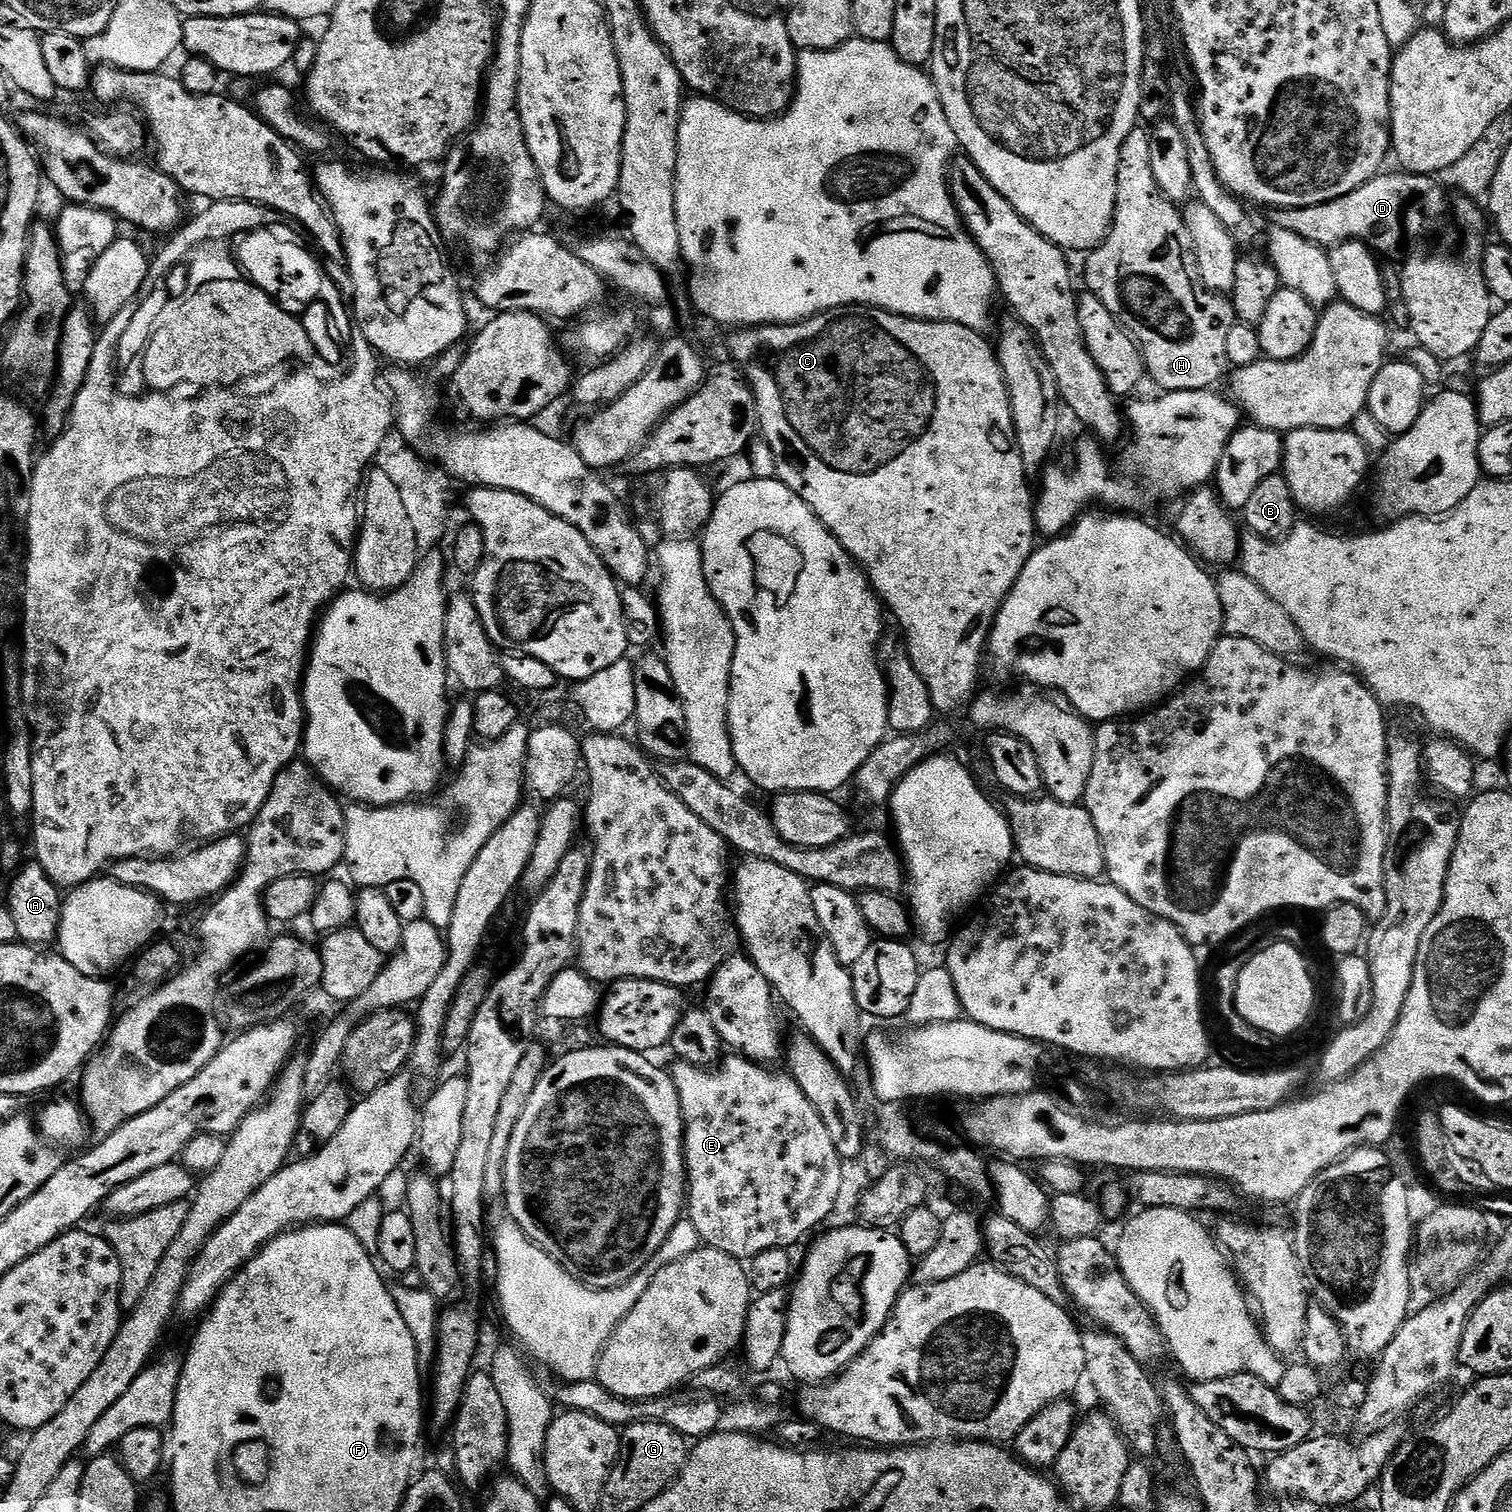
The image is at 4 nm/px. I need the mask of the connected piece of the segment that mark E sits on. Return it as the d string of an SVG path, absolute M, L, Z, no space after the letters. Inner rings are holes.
M728 1054L720 1063L709 1068L695 1068L693 1064L683 1062L673 1063L670 1075L674 1086L678 1090L678 1098L682 1106L682 1118L684 1119L684 1165L688 1171L688 1195L686 1197L686 1219L694 1222L694 1228L698 1230L701 1241L707 1247L714 1250L722 1250L722 1254L730 1254L738 1261L750 1262L762 1250L774 1250L775 1248L795 1249L795 1244L803 1236L811 1237L816 1227L827 1216L831 1217L835 1210L838 1190L841 1189L841 1159L838 1150L834 1150L834 1141L830 1139L830 1133L826 1131L826 1122L818 1118L818 1110L810 1106L810 1098L802 1094L798 1082L794 1082L787 1071L772 1072L771 1067L757 1064L754 1060L747 1060L739 1054Z

